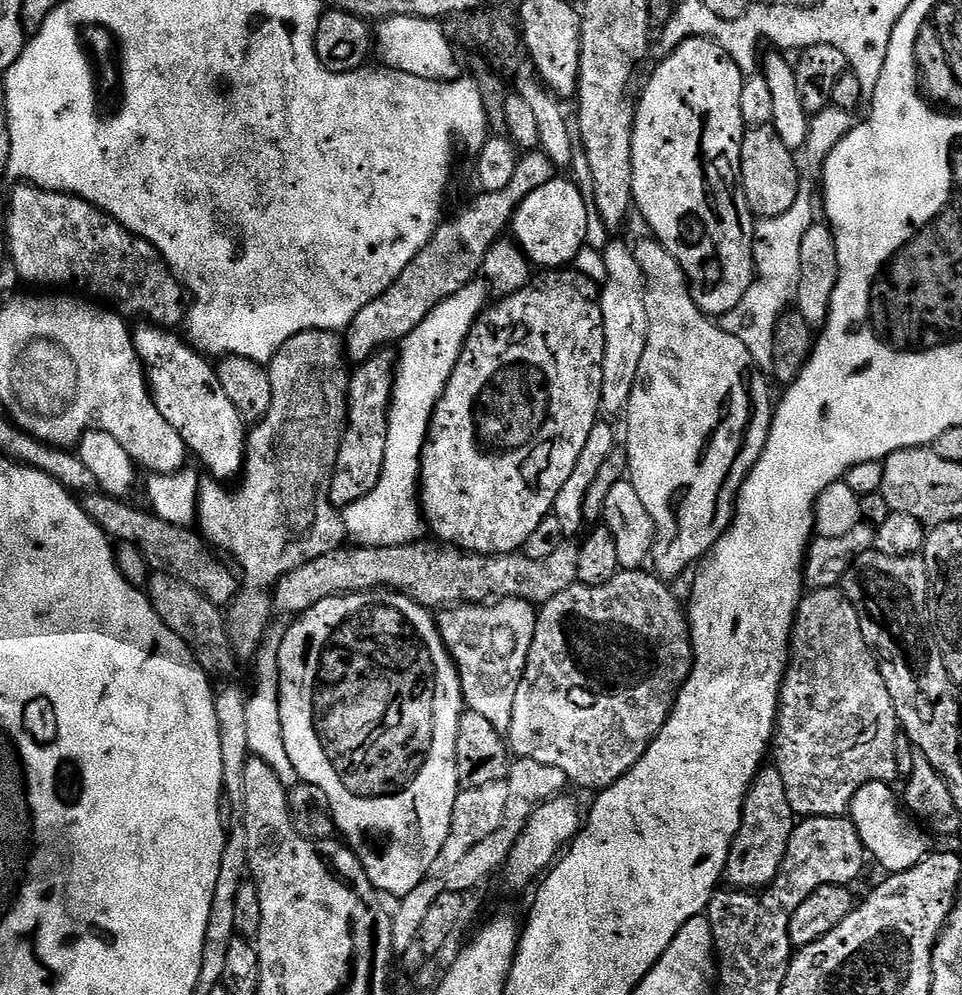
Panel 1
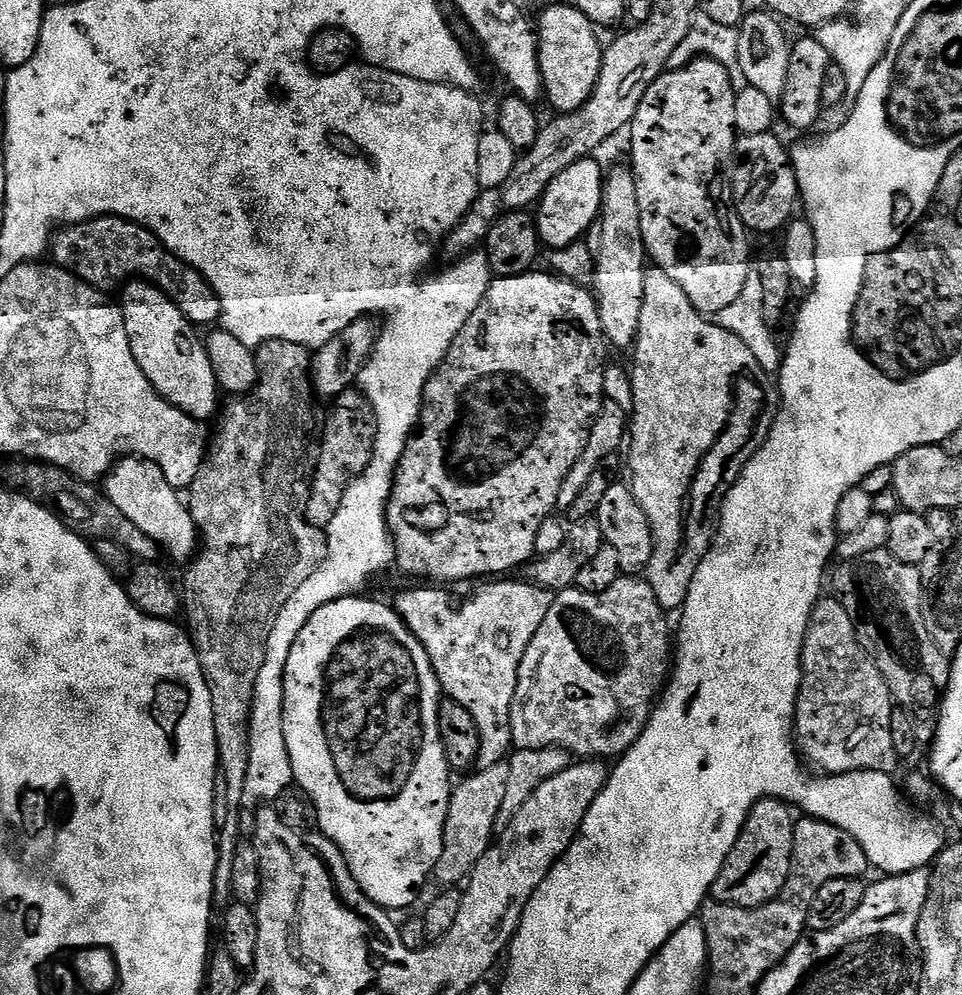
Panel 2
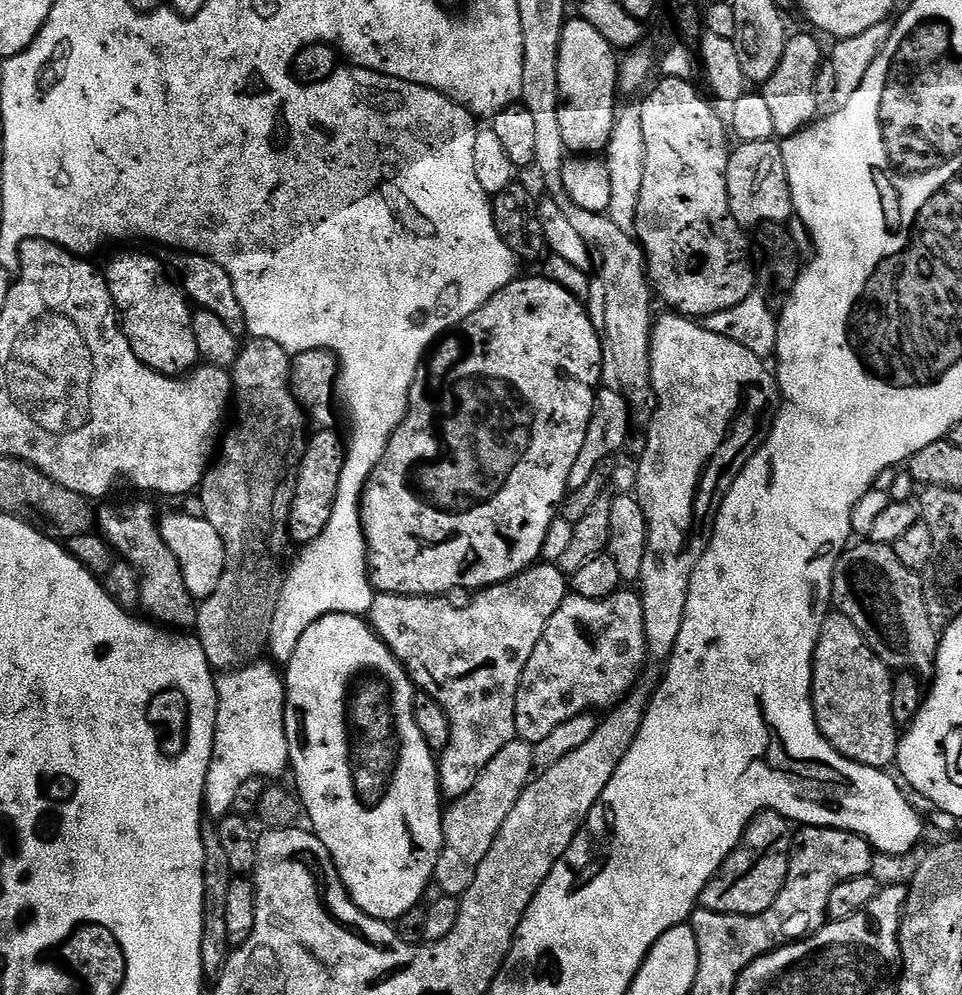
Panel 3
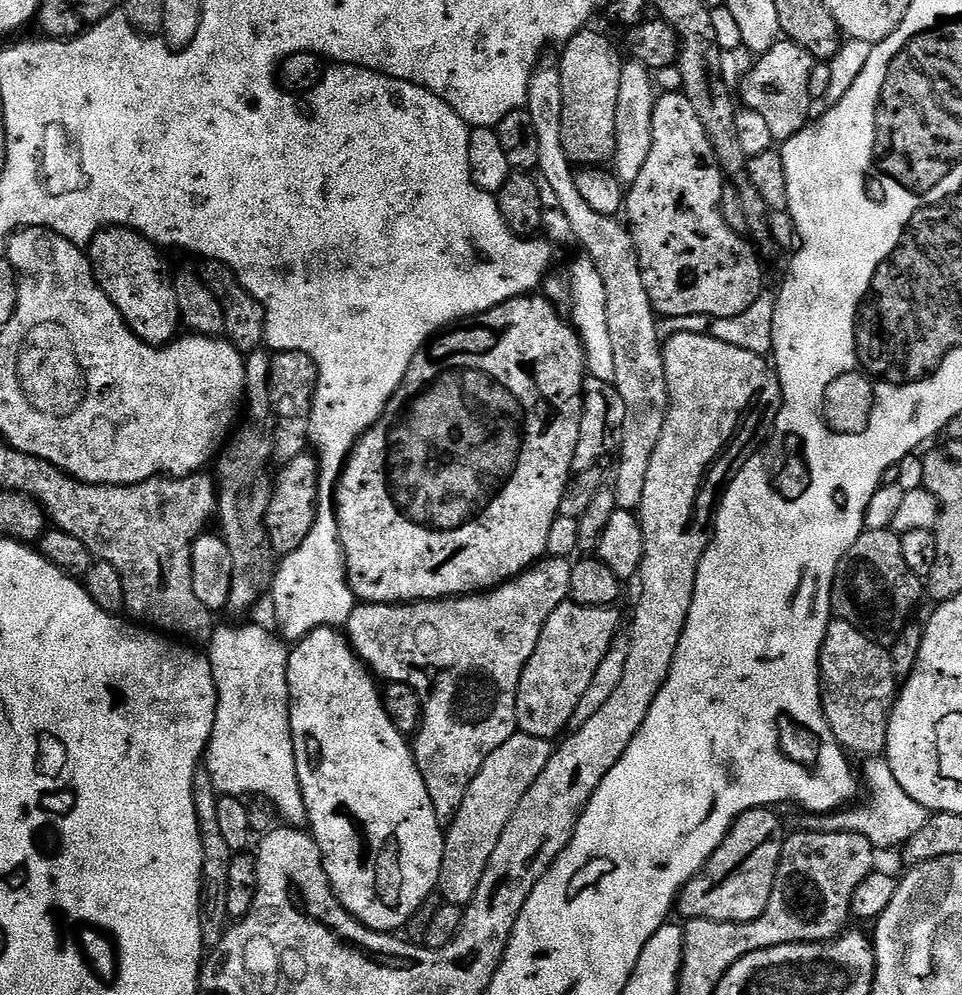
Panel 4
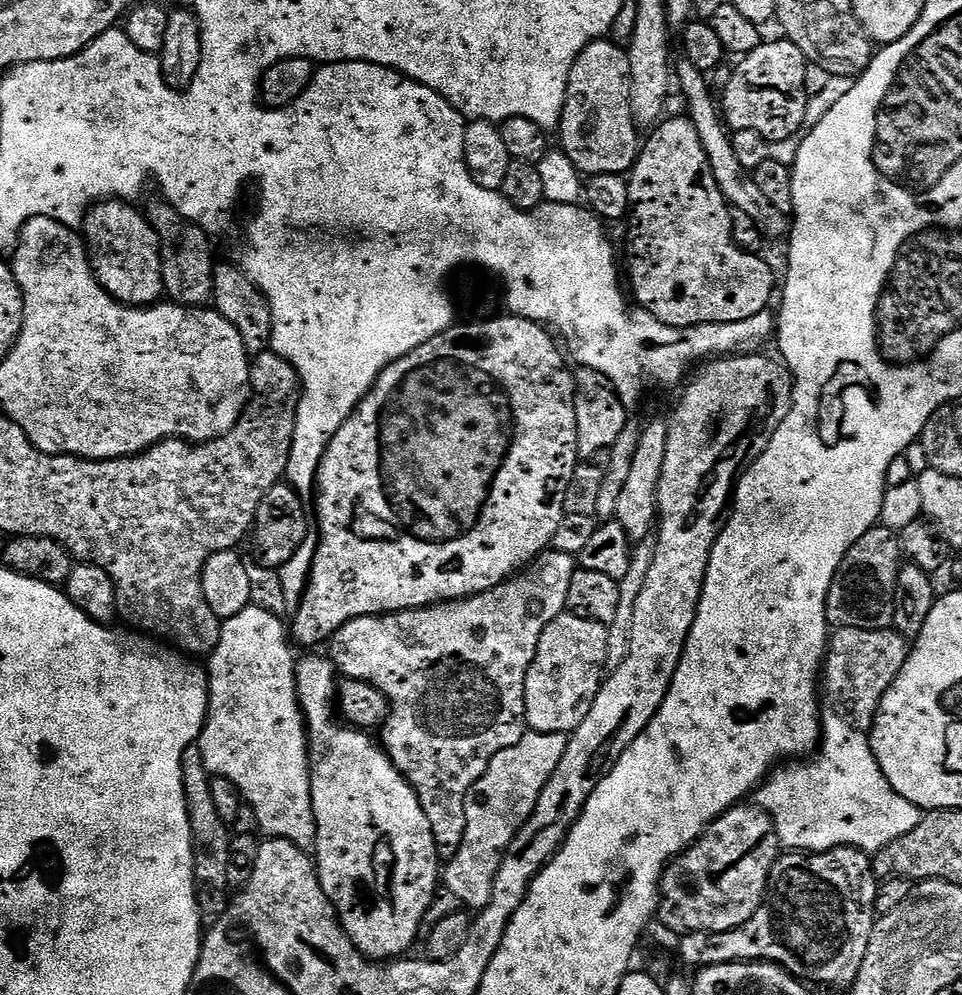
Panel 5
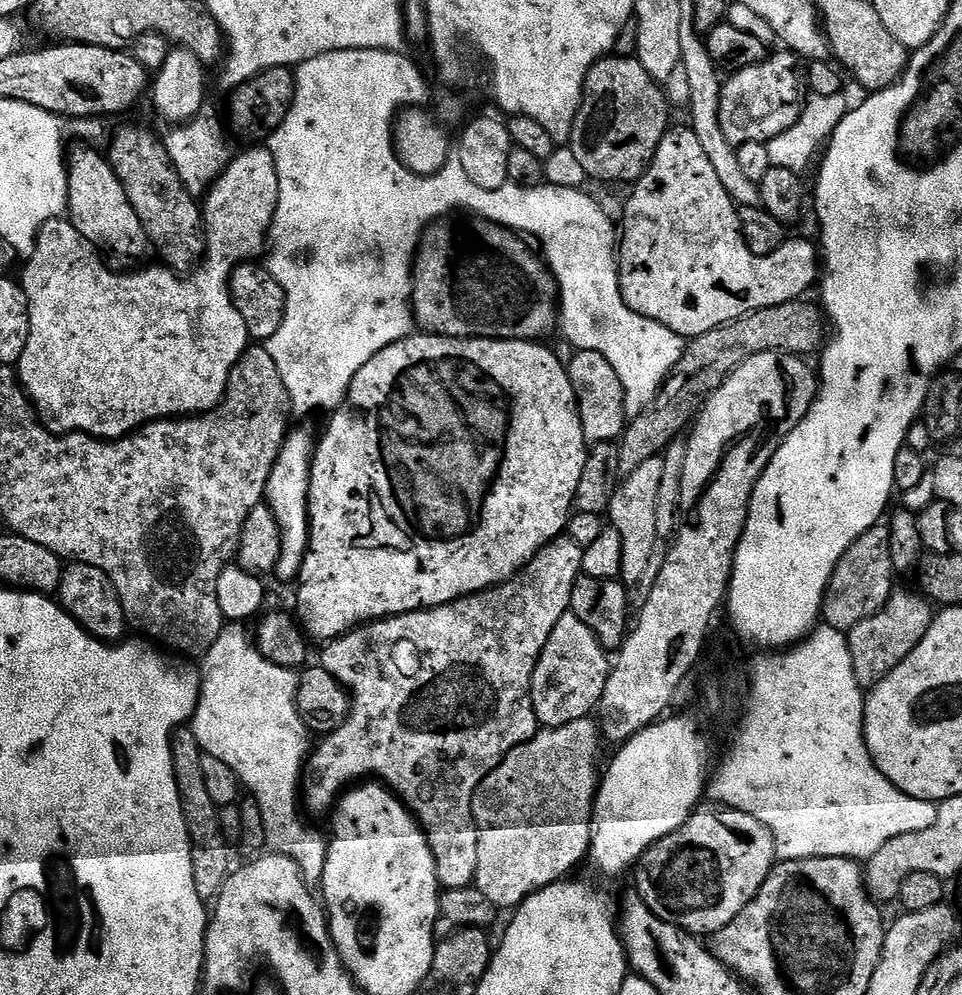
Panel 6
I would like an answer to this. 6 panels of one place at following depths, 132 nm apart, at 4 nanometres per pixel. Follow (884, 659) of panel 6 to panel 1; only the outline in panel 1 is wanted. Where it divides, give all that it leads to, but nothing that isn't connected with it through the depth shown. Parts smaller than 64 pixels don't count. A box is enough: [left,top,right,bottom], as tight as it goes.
[771,588,898,817]

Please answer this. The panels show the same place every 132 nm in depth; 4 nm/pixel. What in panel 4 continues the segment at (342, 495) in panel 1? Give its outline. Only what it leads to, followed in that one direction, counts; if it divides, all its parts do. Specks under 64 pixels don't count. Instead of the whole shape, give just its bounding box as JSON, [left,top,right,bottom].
[264,454,320,557]

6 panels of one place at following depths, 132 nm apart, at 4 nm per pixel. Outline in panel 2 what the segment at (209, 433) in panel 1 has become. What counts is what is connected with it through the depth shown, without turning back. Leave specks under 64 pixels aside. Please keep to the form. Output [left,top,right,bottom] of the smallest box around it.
[123,278,222,422]

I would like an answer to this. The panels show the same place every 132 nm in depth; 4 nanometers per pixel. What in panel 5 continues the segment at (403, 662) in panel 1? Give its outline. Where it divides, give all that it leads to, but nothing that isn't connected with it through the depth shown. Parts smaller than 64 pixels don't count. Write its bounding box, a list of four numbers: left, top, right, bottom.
[296,654,442,962]

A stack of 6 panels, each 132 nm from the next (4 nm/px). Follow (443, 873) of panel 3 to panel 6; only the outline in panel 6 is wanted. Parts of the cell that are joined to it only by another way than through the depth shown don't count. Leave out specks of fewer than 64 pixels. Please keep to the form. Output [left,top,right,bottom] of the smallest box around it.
[472,719,602,910]

